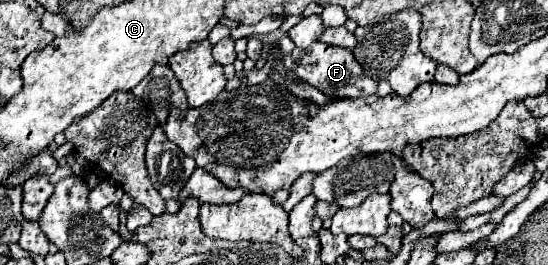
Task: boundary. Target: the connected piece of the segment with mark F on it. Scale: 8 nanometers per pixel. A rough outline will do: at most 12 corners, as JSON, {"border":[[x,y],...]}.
{"border":[[315,41],[283,65],[331,97],[377,93],[349,49]]}

